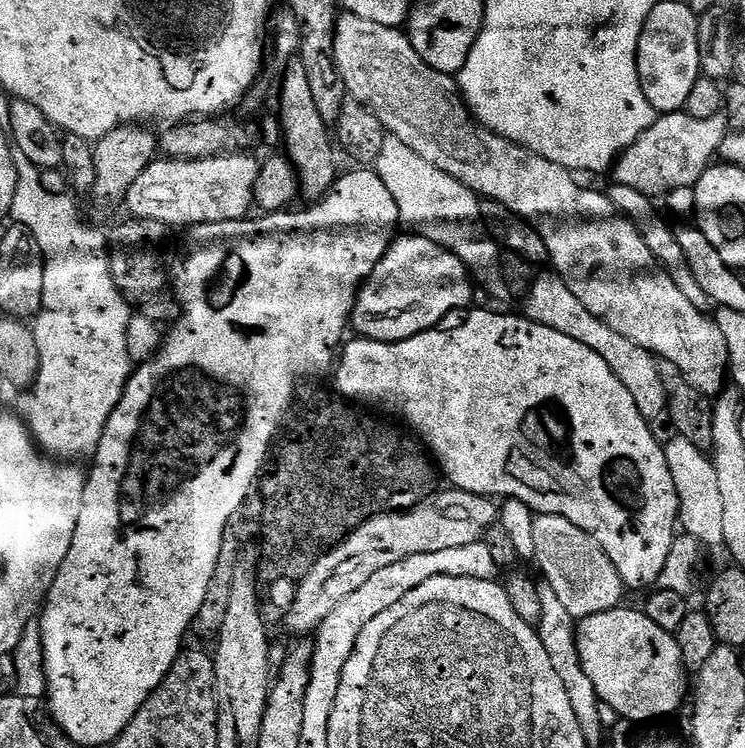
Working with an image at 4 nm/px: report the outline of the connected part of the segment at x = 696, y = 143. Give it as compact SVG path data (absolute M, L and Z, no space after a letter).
M686 110L665 112L619 156L615 165L615 183L642 190L653 198L667 197L668 193L683 188L695 188L706 169L717 159L722 138L728 136L727 115L714 118L694 118Z

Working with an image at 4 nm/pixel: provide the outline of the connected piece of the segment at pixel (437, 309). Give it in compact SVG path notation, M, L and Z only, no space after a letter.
M402 236L388 245L386 254L356 295L351 327L354 332L356 328L357 337L381 340L387 344L408 340L447 321L444 319L455 308L464 310L473 303L474 281L467 266L450 249L436 245L426 237Z

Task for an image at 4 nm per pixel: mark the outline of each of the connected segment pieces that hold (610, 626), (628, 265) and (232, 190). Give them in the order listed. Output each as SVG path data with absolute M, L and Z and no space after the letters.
M621 606L579 621L576 653L600 702L612 706L621 721L660 720L674 715L680 703L685 703L690 680L675 635L662 630L662 626L654 626L639 607Z
M345 11L336 22L335 62L347 95L368 105L382 122L385 133L397 136L415 154L420 154L438 170L464 183L478 197L502 202L502 206L536 228L546 242L548 260L556 267L553 268L555 275L570 286L574 298L578 298L594 318L622 334L622 338L630 338L634 346L642 346L642 350L653 356L674 362L674 366L682 370L686 382L703 396L715 398L724 391L728 351L722 330L718 330L715 319L707 311L694 306L694 302L689 302L682 290L674 286L674 278L670 278L654 254L650 254L646 242L642 242L642 234L638 234L634 225L609 202L603 191L583 188L567 168L496 135L491 128L481 126L465 103L459 83L445 72L429 66L400 28L382 26L382 22L370 22Z
M229 154L215 156L205 160L174 160L157 158L152 165L141 174L138 182L130 186L126 197L126 205L133 217L138 220L154 220L167 224L169 229L187 229L189 226L209 224L210 222L226 222L227 220L243 220L256 204L256 183L260 178L261 161L255 160L252 154Z

